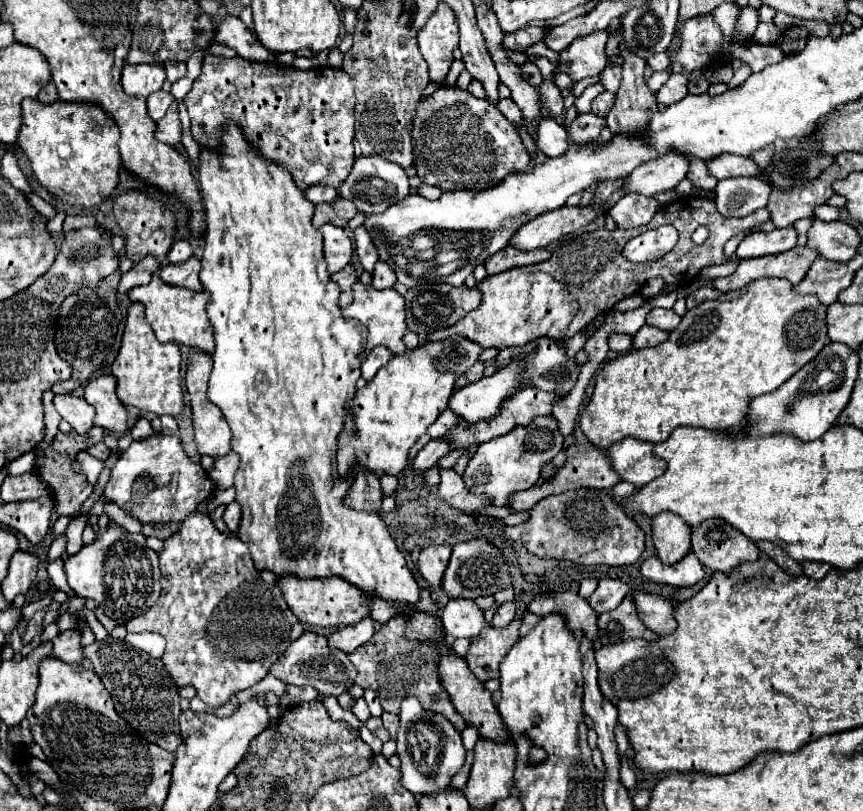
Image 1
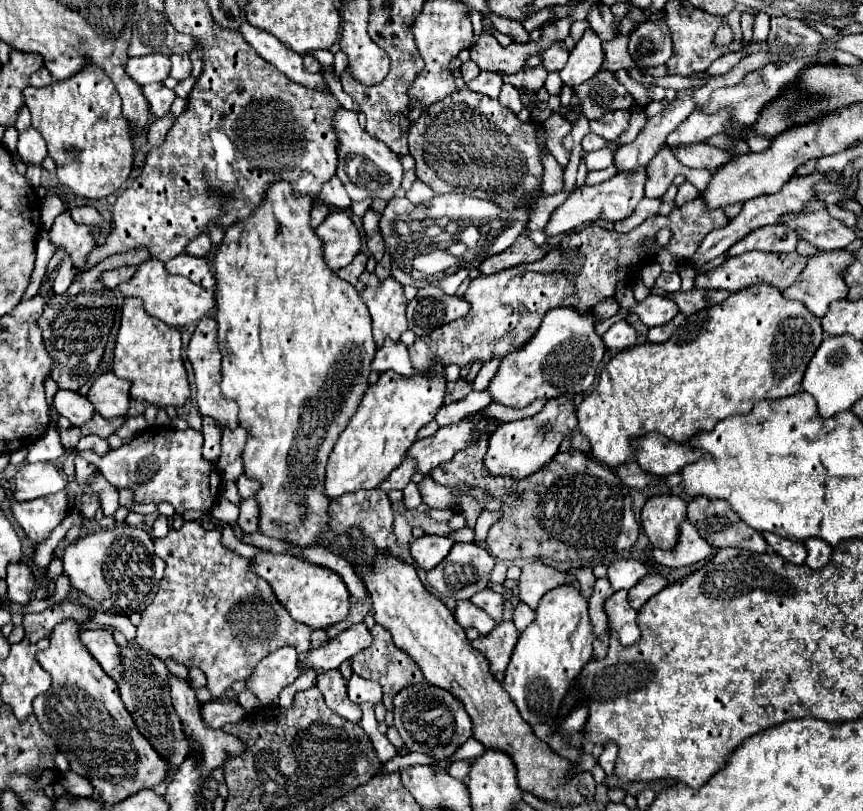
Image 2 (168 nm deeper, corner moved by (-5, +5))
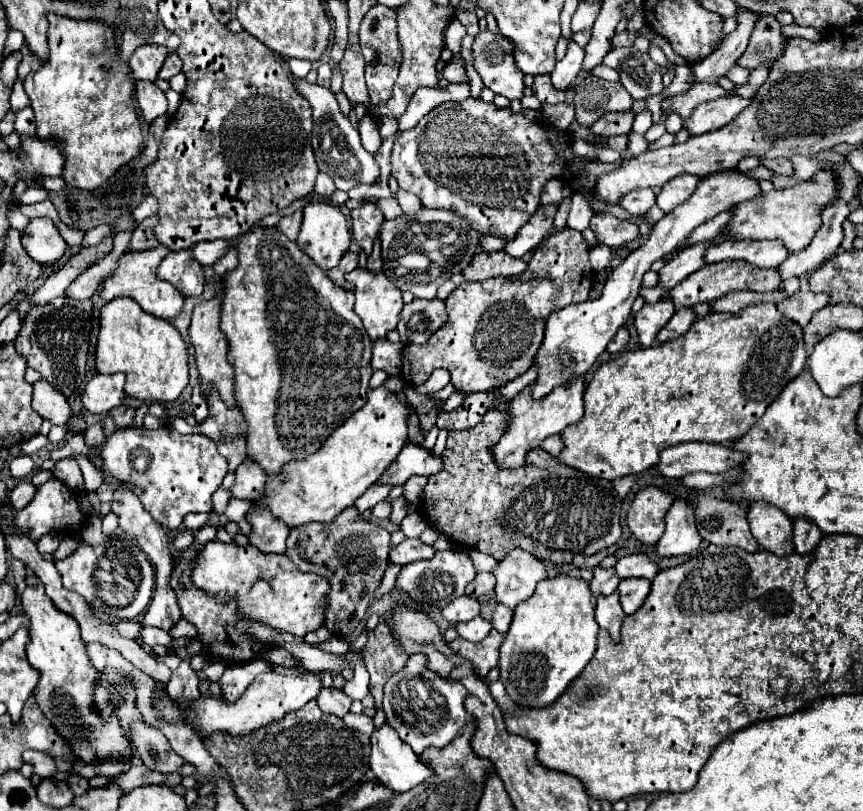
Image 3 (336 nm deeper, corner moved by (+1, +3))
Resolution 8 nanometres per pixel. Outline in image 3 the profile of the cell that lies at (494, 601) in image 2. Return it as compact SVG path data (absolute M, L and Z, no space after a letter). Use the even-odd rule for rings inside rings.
M460 596L456 600L452 600L444 610L442 610L444 618L450 622L450 624L456 624L456 622L466 622L466 620L472 620L480 614L480 602L472 596Z

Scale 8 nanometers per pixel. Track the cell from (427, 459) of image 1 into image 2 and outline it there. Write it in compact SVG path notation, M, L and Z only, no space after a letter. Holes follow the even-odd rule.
M404 460L396 470L392 470L392 474L384 482L380 482L378 490L382 490L382 492L404 490L404 486L410 482L414 472L416 472L416 462L414 460Z

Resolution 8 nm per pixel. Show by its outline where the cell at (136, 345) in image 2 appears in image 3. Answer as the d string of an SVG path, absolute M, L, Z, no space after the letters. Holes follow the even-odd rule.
M114 298L100 310L96 370L126 374L124 392L146 402L174 402L188 384L188 352L172 322L146 314L132 298Z

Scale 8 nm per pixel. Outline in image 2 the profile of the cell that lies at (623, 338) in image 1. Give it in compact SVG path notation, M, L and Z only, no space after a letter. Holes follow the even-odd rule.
M620 320L608 328L604 334L604 344L612 352L620 352L624 348L630 348L636 344L636 330L626 320Z

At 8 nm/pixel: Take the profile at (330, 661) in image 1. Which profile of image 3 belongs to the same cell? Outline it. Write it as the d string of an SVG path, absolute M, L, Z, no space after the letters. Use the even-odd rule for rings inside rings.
M258 658L258 660L250 660L246 664L234 664L228 666L224 676L220 678L220 686L224 692L224 700L226 702L236 702L244 690L254 682L256 676L270 672L272 670L272 662L266 658Z

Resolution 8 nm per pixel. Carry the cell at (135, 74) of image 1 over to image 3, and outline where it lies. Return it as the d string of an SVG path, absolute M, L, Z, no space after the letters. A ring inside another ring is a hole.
M146 44L140 46L134 56L130 58L130 68L132 68L132 78L134 82L146 80L146 82L154 82L164 60L168 56L166 48L158 48L156 44Z

